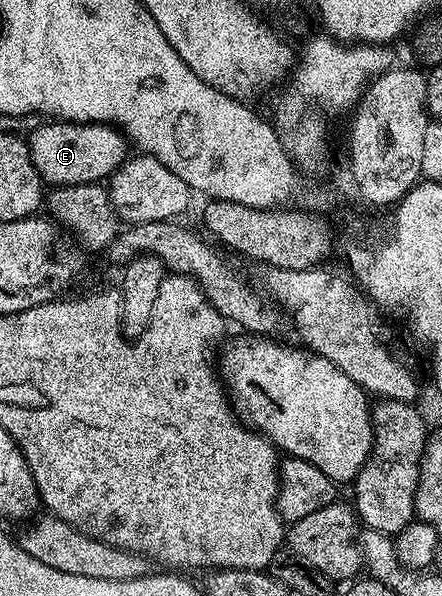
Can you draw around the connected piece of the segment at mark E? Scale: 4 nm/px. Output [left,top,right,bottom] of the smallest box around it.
[28,120,131,187]

